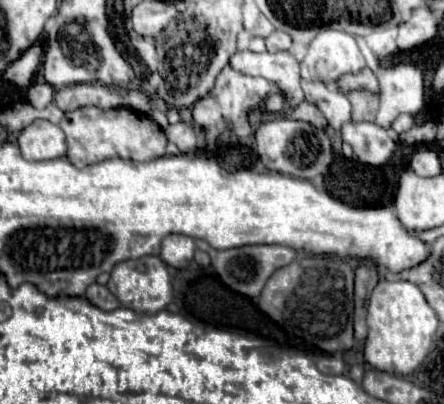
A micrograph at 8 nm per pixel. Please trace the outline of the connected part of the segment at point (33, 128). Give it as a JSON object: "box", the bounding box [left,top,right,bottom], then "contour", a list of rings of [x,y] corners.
{"box":[17,121,67,161],"contour":[[[33,121],[21,131],[17,143],[27,161],[47,161],[67,153],[65,133],[51,121]]]}

